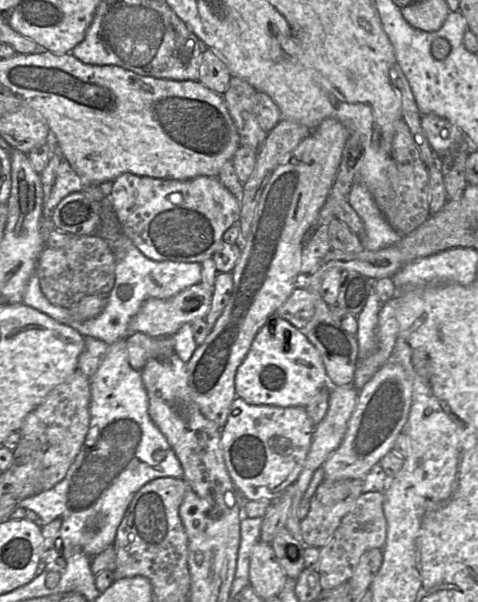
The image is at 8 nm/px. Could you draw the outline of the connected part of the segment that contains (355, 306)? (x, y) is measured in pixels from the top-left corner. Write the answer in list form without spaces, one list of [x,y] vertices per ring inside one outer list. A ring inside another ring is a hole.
[[[342,271],[341,286],[336,305],[357,316],[364,308],[375,281],[356,271]]]

